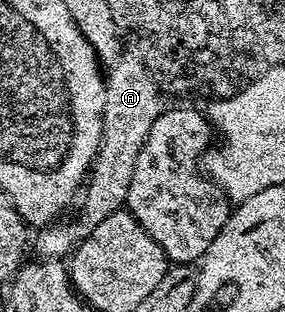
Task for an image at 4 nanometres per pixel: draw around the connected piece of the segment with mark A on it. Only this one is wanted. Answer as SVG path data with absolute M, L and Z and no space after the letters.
M125 54L105 73L106 101L102 115L102 141L98 147L98 156L89 170L88 179L80 192L78 220L66 220L47 224L33 237L32 248L39 257L47 260L66 258L72 249L84 242L108 214L119 211L126 203L128 186L132 182L132 170L136 166L136 158L148 138L148 130L152 130L152 122L164 111L163 93L151 75L146 76L142 65L131 60Z

